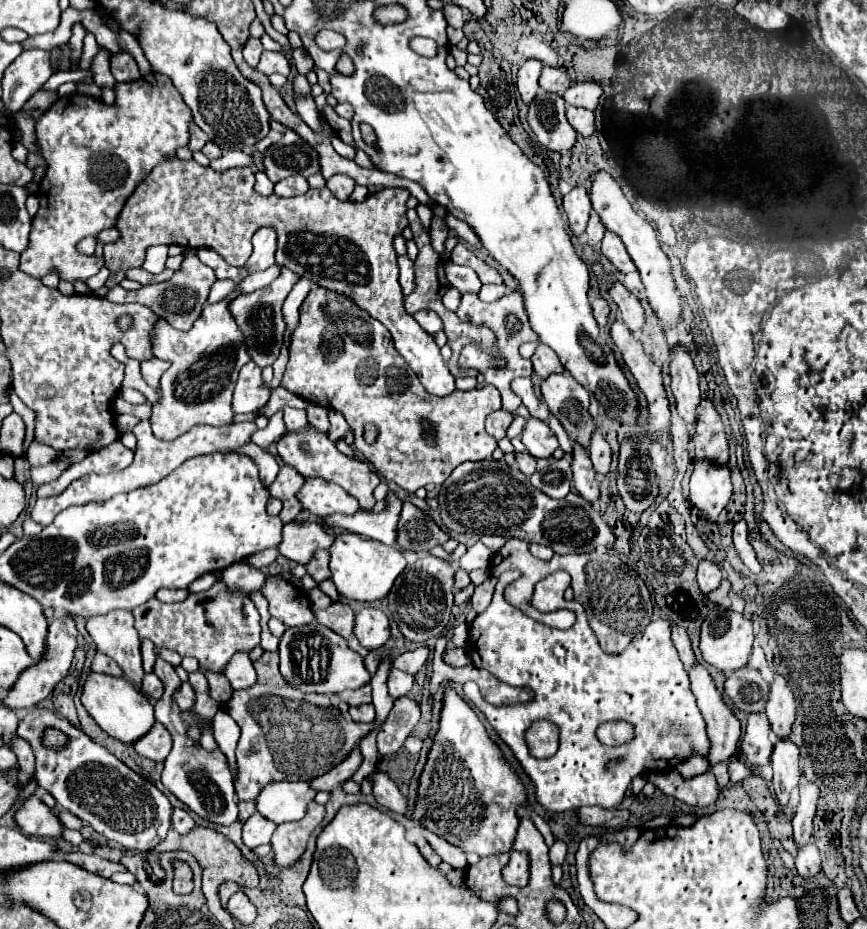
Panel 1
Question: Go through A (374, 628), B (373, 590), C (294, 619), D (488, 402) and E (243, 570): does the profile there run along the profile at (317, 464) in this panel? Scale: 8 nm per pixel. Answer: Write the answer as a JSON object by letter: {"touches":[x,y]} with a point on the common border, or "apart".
{"A":"apart","B":"apart","C":"apart","D":{"touches":[374,468]},"E":"apart"}

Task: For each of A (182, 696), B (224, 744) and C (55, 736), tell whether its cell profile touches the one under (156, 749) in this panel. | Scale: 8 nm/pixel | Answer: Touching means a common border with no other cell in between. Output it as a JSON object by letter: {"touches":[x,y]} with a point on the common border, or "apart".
{"A":"apart","B":"apart","C":"apart"}

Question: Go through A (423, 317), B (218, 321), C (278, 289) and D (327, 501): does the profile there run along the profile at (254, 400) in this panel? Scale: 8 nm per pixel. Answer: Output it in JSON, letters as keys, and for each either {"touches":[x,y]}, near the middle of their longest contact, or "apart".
{"A":"apart","B":{"touches":[235,386]},"C":{"touches":[256,363]},"D":"apart"}

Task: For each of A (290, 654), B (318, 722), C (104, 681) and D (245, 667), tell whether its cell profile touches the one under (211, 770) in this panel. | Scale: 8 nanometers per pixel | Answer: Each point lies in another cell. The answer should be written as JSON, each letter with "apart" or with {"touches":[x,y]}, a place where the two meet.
{"A":"apart","B":{"touches":[234,789]},"C":{"touches":[153,712]},"D":"apart"}

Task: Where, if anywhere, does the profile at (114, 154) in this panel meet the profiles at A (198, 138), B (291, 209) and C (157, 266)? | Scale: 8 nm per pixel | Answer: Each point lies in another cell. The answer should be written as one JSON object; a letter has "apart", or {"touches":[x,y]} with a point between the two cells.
{"A":{"touches":[190,134]},"B":{"touches":[138,185]},"C":"apart"}

